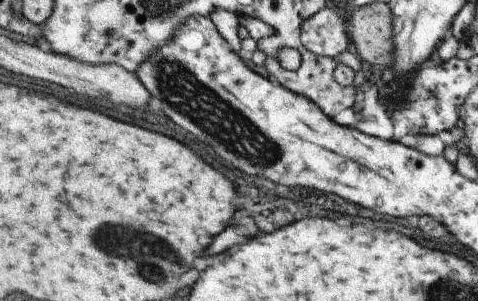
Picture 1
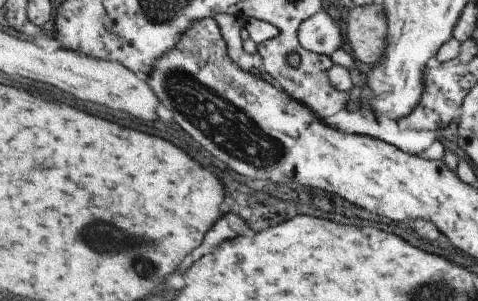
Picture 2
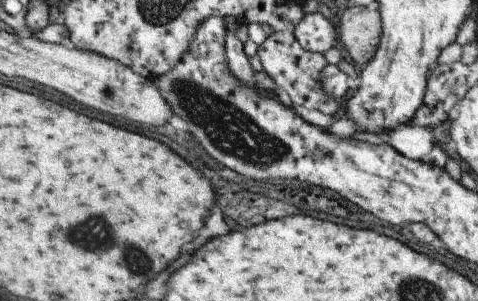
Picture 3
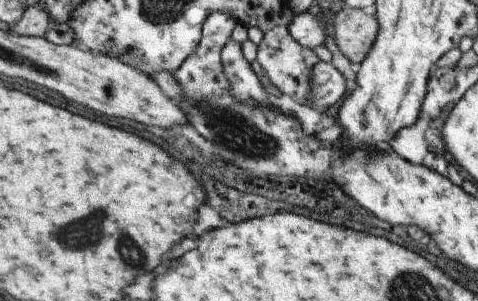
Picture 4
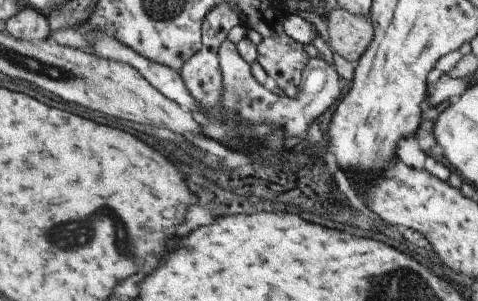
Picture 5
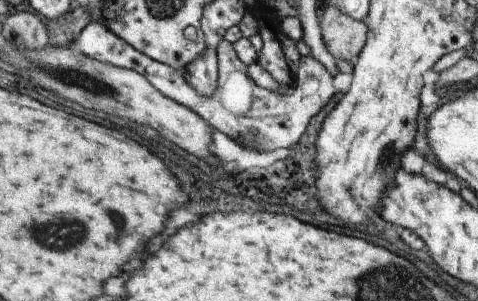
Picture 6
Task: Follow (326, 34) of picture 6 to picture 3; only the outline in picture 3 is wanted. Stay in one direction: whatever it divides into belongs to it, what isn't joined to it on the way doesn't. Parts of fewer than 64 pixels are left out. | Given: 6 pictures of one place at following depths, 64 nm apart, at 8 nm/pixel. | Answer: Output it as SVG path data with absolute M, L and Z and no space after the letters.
M373 6L347 8L339 22L339 40L351 64L369 64L381 42L381 12Z

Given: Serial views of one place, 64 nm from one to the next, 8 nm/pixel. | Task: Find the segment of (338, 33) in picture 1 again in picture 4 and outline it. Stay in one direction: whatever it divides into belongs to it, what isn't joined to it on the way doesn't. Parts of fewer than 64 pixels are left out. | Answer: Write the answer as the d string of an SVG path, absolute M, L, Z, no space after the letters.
M307 10L299 16L295 16L291 20L291 24L287 26L289 34L293 36L295 42L299 42L303 48L307 50L315 50L319 46L325 46L325 22L321 20L321 16L315 10Z

